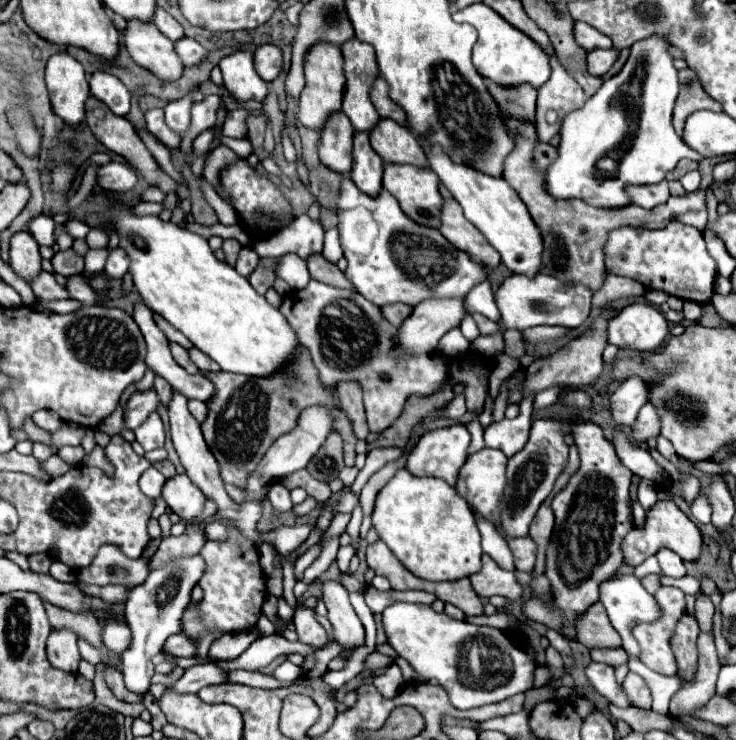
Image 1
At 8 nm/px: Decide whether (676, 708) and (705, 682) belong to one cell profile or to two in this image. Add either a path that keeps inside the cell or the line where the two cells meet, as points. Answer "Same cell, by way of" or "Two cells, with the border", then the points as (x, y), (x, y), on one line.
Same cell, by way of (691, 698)

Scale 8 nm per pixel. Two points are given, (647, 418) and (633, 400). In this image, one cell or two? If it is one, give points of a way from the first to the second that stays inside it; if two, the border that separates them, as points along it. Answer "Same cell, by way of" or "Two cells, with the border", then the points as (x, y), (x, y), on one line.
Two cells, with the border (628, 429), (635, 423), (635, 420), (637, 419), (637, 414), (639, 414), (640, 409), (646, 403), (648, 403)

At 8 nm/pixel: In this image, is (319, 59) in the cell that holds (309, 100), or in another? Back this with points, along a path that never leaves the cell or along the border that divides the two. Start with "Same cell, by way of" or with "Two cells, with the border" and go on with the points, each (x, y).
Same cell, by way of (321, 81)

